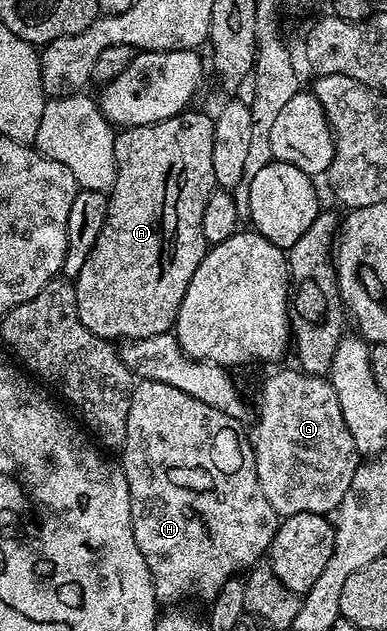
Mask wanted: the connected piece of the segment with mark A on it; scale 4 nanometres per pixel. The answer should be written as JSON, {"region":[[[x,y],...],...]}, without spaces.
{"region":[[[187,108],[182,113],[172,116],[163,122],[153,122],[147,126],[127,126],[117,131],[114,139],[114,155],[118,161],[118,175],[114,181],[114,189],[109,191],[108,216],[104,220],[104,228],[100,228],[100,236],[96,236],[96,244],[92,244],[92,252],[84,260],[84,268],[72,280],[76,292],[76,308],[84,328],[92,332],[98,338],[115,340],[133,340],[147,338],[148,336],[160,336],[167,333],[173,327],[176,316],[180,312],[180,300],[184,300],[184,292],[188,292],[188,283],[200,268],[200,260],[204,260],[208,243],[204,240],[204,204],[208,204],[208,196],[216,189],[214,173],[212,172],[212,132],[214,131],[214,119],[208,113],[201,114],[195,108]]]}

